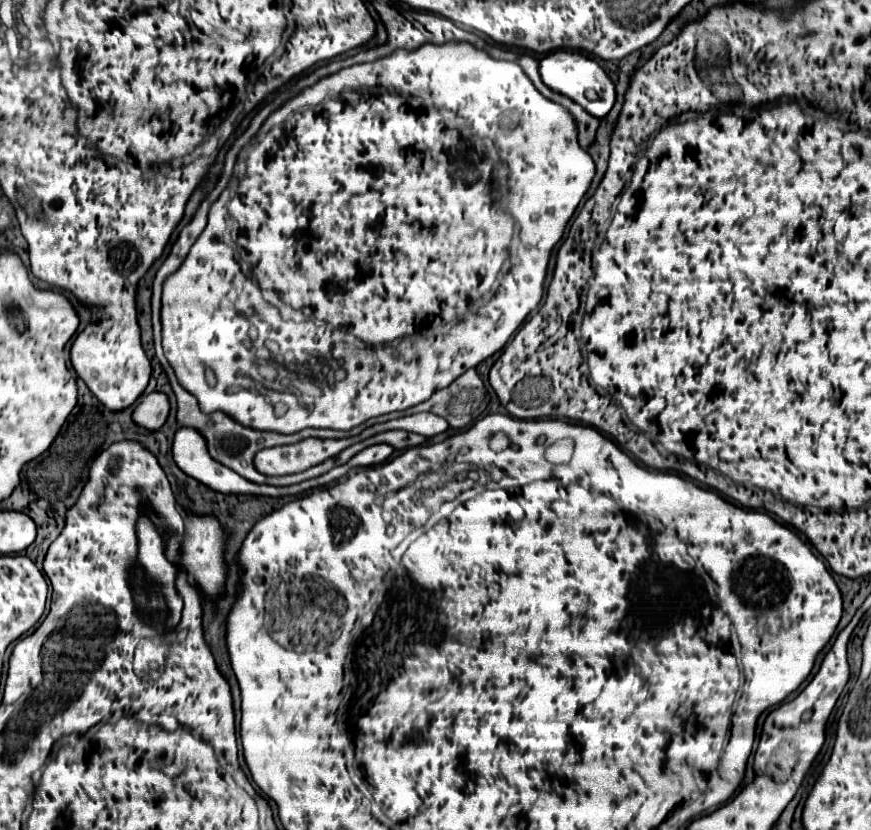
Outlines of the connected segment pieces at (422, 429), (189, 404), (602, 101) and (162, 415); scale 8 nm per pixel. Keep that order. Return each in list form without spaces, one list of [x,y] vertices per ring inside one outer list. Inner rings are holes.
[[[419,412],[419,414],[403,416],[397,420],[389,420],[385,424],[375,424],[369,430],[365,430],[363,434],[359,434],[359,438],[355,438],[355,440],[361,440],[365,436],[385,432],[385,430],[407,430],[407,432],[417,432],[417,434],[423,434],[429,438],[429,436],[445,432],[447,428],[449,428],[449,424],[441,416],[435,416],[431,412]]]
[[[159,322],[157,326],[153,326],[153,336],[155,336],[157,358],[159,358],[161,366],[163,366],[163,370],[167,372],[169,382],[171,382],[171,386],[173,386],[173,392],[175,392],[175,396],[177,396],[177,422],[179,422],[181,426],[193,426],[193,428],[197,428],[197,430],[207,438],[207,442],[209,442],[209,452],[211,452],[211,456],[213,456],[217,462],[221,462],[221,464],[233,468],[237,474],[241,474],[243,478],[247,478],[247,480],[251,480],[251,482],[257,482],[257,484],[289,486],[289,484],[295,484],[295,482],[303,482],[303,480],[305,480],[305,478],[269,478],[269,476],[257,472],[257,468],[253,466],[253,458],[255,458],[255,454],[257,454],[259,450],[271,448],[271,446],[281,446],[281,444],[299,442],[299,440],[307,438],[305,430],[301,430],[299,434],[289,434],[289,436],[287,436],[287,434],[279,434],[279,432],[257,432],[255,428],[245,428],[243,424],[237,424],[237,420],[225,416],[223,412],[213,412],[213,414],[201,412],[201,408],[199,408],[199,404],[197,404],[197,398],[195,398],[193,394],[189,394],[187,390],[181,388],[181,384],[179,384],[179,380],[177,380],[177,376],[175,376],[171,364],[169,364],[169,360],[167,360],[165,354],[163,354],[163,348],[161,348],[161,322]]]
[[[557,50],[557,52],[547,54],[545,58],[539,60],[539,76],[547,88],[571,98],[595,118],[605,118],[609,110],[613,108],[615,86],[611,78],[605,74],[605,70],[595,60],[583,56],[581,52]]]
[[[151,392],[133,410],[133,420],[139,426],[145,426],[149,430],[157,430],[165,424],[169,410],[171,410],[169,398],[163,392]]]

